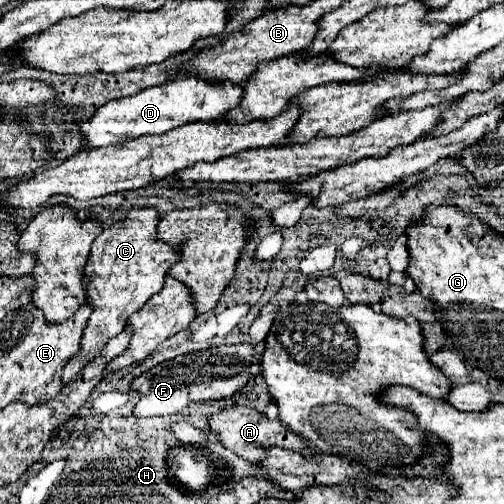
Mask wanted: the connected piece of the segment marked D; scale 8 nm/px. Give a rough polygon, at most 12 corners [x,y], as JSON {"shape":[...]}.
{"shape":[[176,77],[108,101],[86,149],[216,121],[242,87]]}

